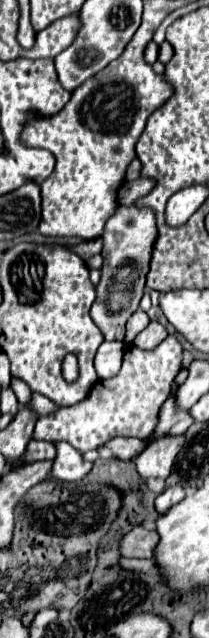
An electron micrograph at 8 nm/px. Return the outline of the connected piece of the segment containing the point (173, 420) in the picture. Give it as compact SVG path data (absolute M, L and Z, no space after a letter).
M170 397L158 413L158 425L154 427L150 439L144 439L144 445L148 445L150 441L164 437L164 435L182 435L188 427L192 425L192 417L188 417L188 411L180 413L174 407L174 397Z

